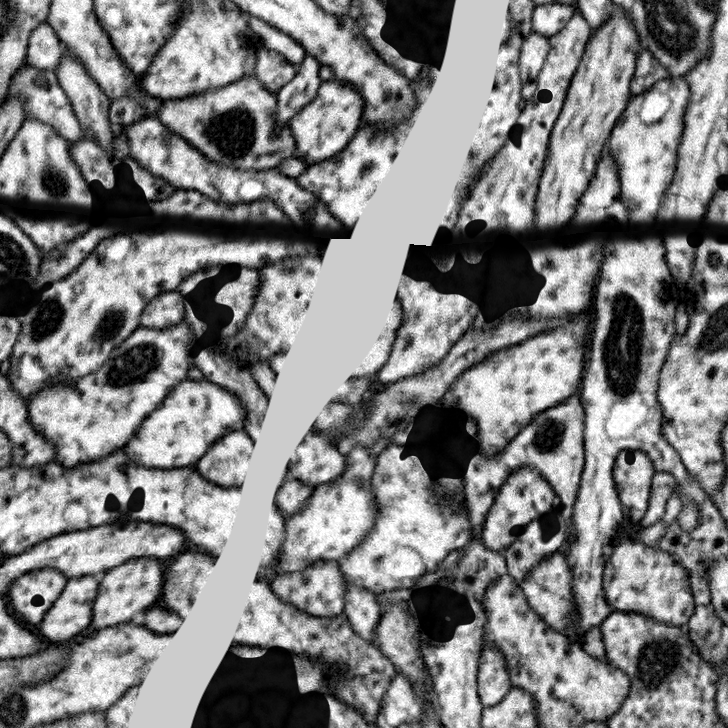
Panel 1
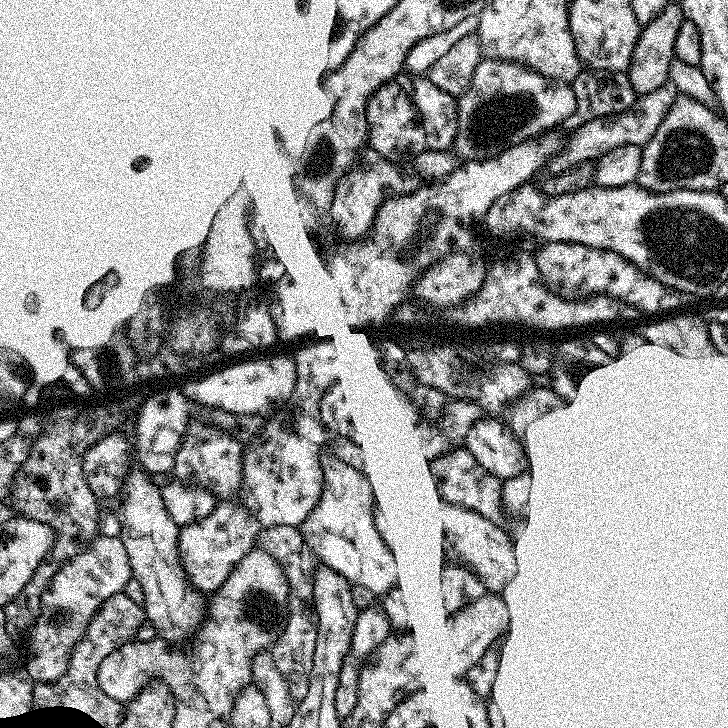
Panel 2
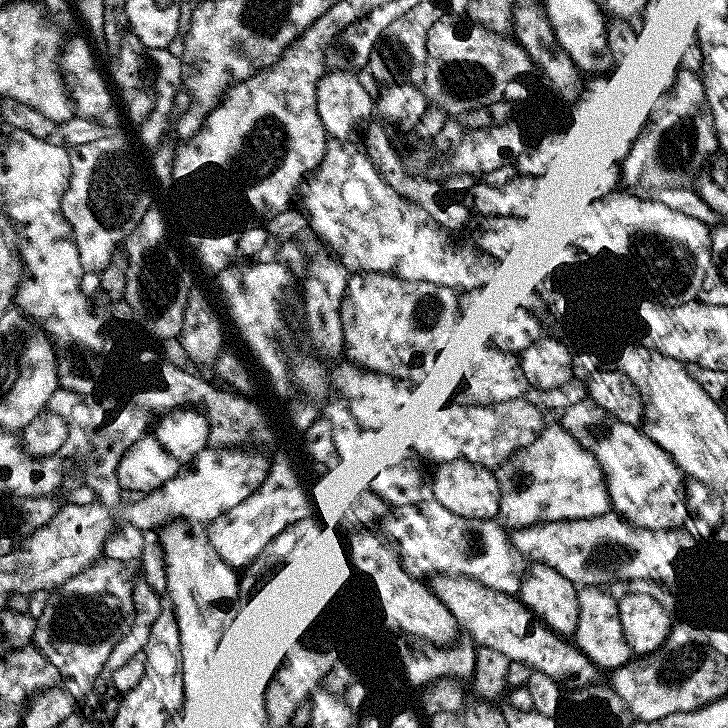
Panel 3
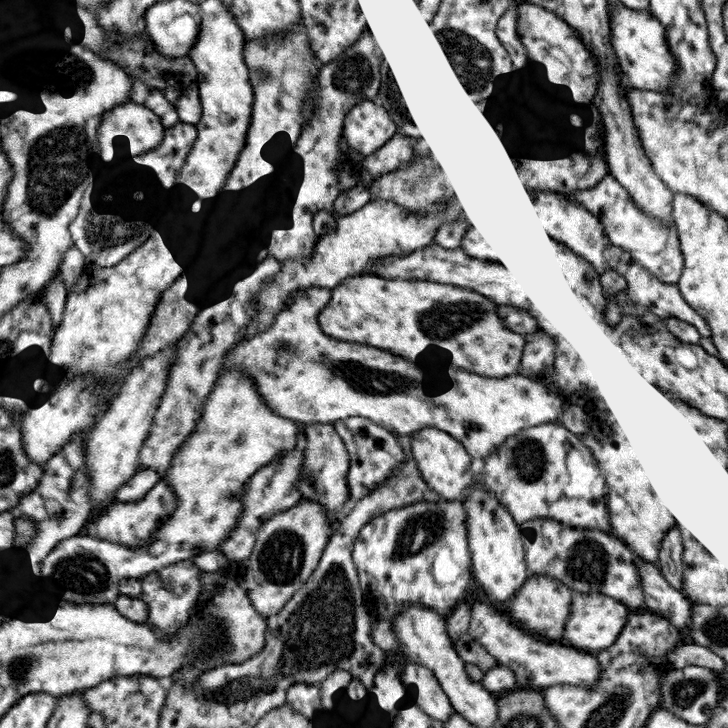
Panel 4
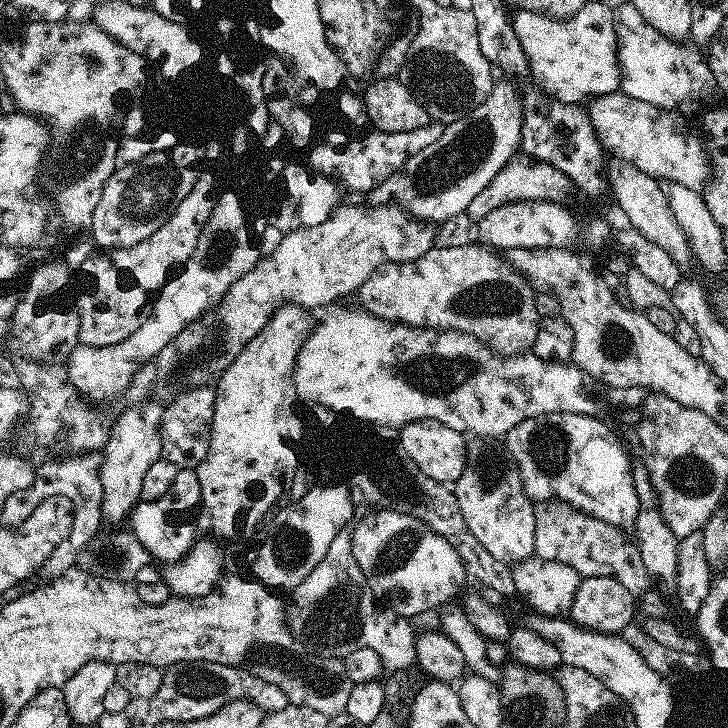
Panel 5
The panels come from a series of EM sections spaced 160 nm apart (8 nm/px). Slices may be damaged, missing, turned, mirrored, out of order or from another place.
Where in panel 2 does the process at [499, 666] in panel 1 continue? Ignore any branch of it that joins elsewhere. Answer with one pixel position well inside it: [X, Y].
[265, 675]

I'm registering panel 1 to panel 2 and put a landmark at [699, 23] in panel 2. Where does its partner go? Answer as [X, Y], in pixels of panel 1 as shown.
[25, 24]

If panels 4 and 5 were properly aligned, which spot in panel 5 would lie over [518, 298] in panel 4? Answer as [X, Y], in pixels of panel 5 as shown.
[538, 284]

